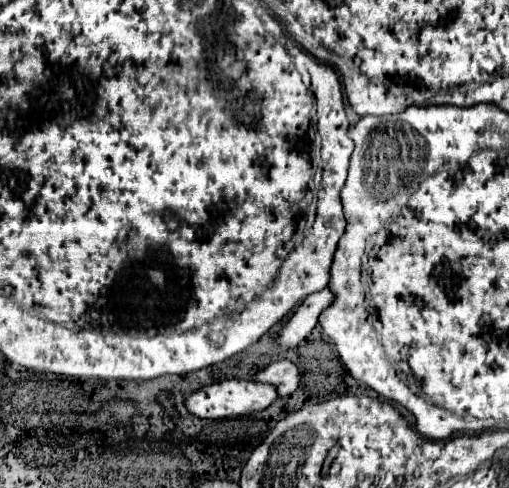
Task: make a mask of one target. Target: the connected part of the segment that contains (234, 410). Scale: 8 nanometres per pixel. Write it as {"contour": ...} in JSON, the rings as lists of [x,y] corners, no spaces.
{"contour":[[[228,379],[228,381],[206,385],[200,391],[192,393],[186,399],[186,407],[196,417],[220,419],[220,417],[236,417],[236,415],[250,415],[256,411],[264,411],[276,399],[278,399],[278,391],[274,389],[274,385],[266,385],[258,381],[244,381],[244,379]]]}

